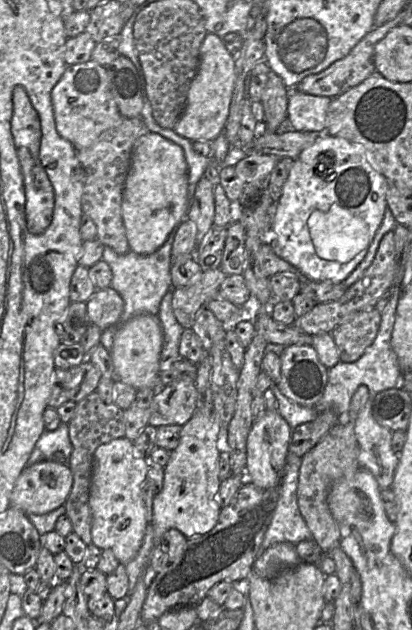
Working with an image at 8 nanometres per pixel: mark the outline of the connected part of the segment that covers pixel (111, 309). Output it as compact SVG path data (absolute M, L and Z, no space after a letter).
M110 286L97 289L85 303L89 324L101 330L116 325L124 308L122 297Z

